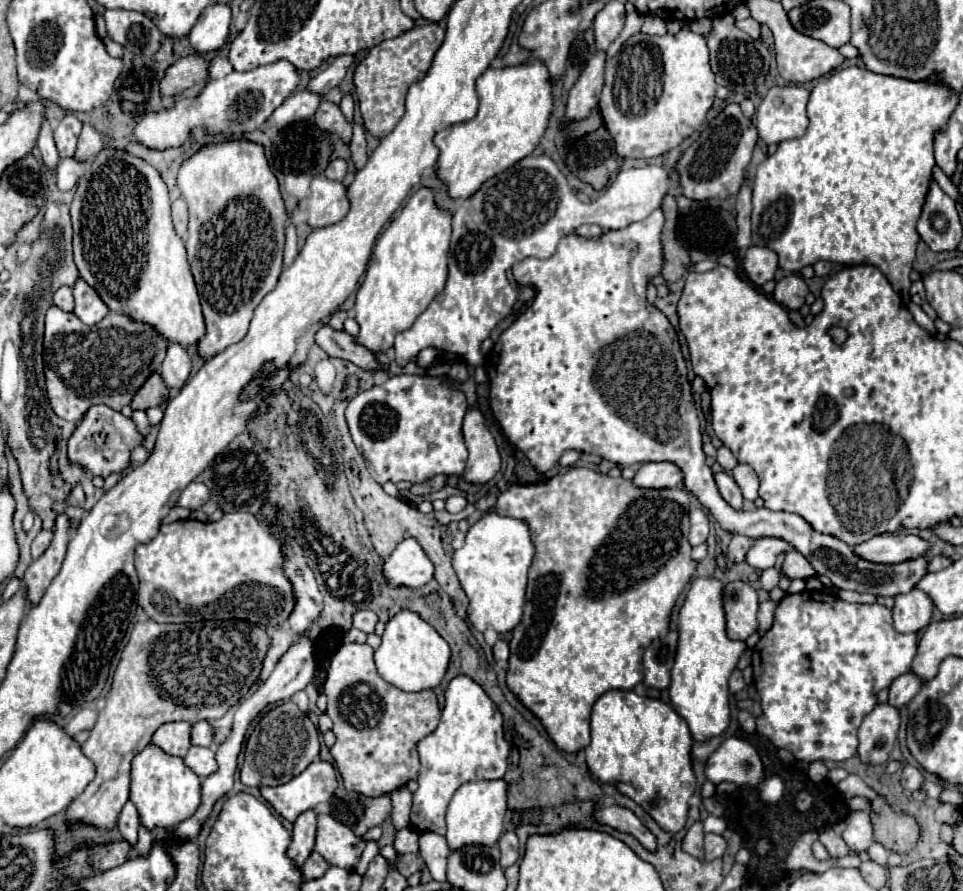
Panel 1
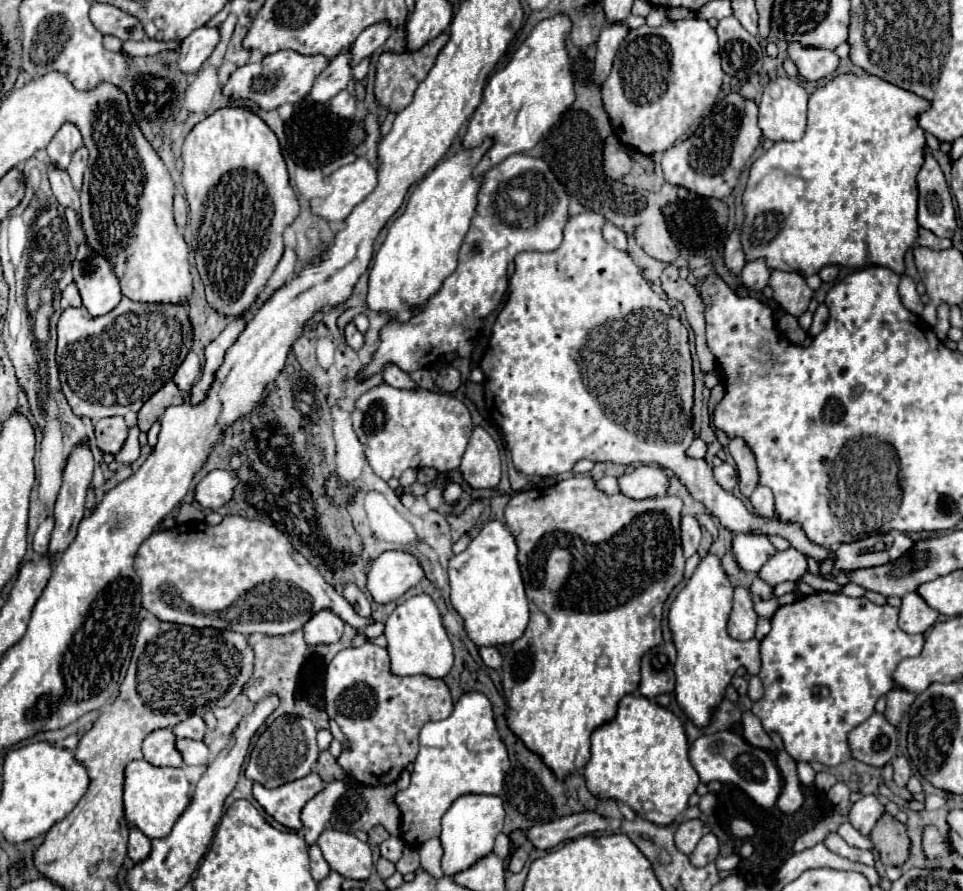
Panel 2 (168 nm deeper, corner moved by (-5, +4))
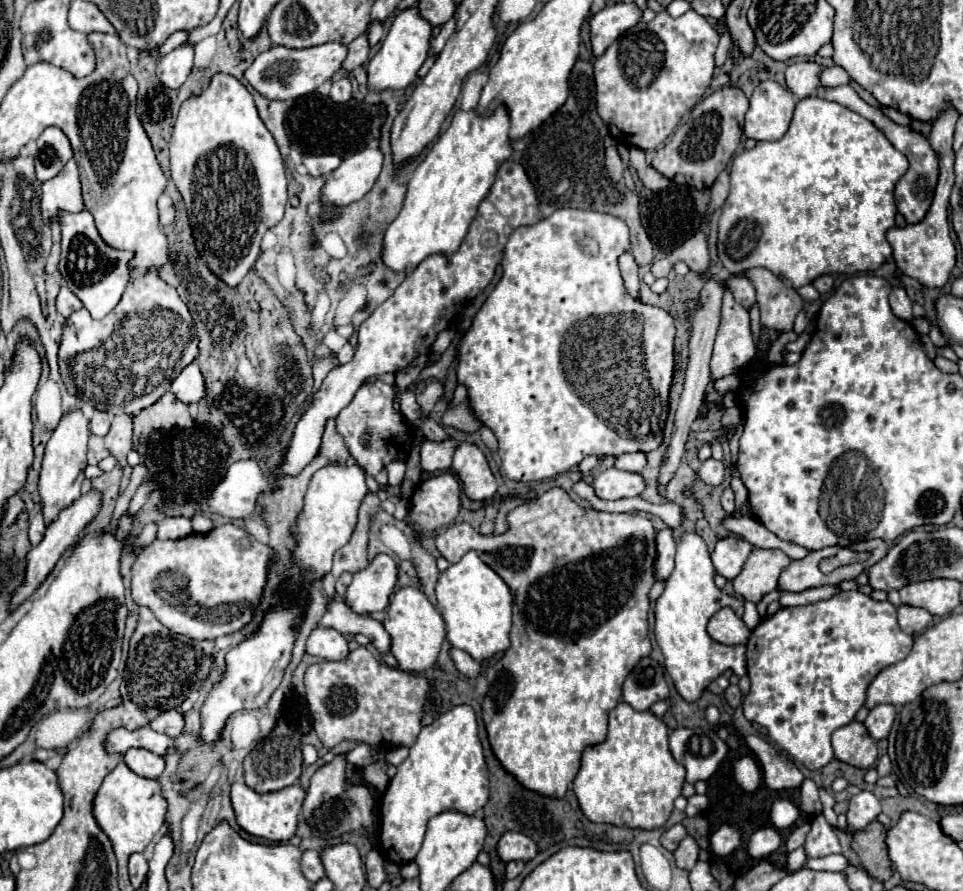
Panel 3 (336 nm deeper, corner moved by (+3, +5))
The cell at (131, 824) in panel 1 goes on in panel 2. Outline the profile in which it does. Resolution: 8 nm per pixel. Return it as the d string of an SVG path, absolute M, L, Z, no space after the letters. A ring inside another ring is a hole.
M131 829L129 833L129 857L133 863L141 863L151 853L151 839L147 839L143 833L137 833L137 829Z

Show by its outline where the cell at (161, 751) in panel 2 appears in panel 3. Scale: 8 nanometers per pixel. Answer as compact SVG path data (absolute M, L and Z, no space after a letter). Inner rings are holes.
M129 748L125 752L125 764L145 778L159 778L165 770L165 758L157 756L145 748Z

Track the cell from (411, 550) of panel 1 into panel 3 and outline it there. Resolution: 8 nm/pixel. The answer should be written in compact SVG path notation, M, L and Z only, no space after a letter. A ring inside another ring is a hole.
M377 554L367 568L353 574L353 582L345 594L345 602L359 614L385 610L397 580L397 562L387 554Z

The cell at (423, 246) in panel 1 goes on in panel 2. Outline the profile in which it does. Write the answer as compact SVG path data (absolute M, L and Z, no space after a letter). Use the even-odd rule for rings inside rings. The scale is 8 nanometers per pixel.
M491 139L475 149L461 149L455 155L437 163L413 189L405 213L397 217L375 255L367 305L373 311L389 311L393 319L405 321L413 313L413 305L421 307L437 289L441 281L457 269L459 247L475 217L481 177L475 177L475 165L493 145Z

